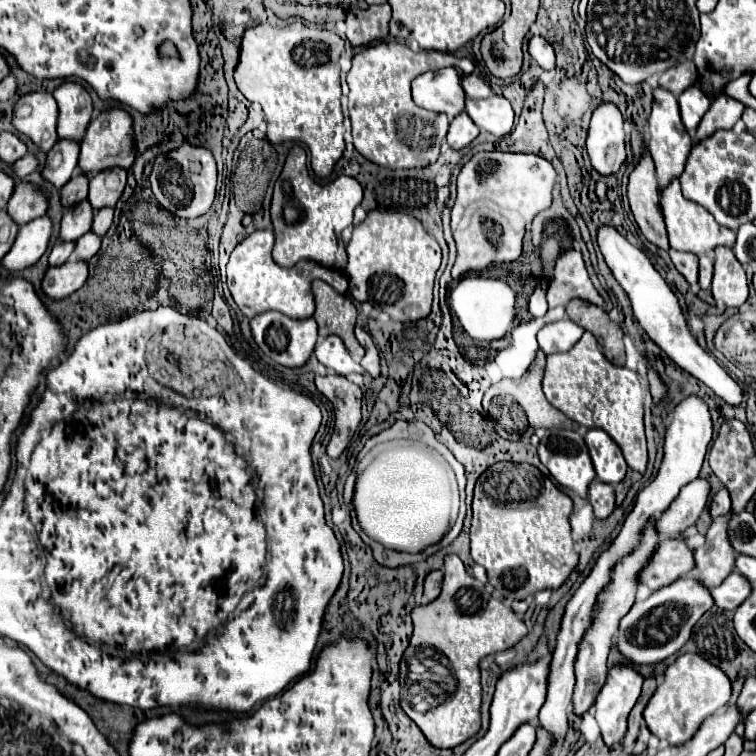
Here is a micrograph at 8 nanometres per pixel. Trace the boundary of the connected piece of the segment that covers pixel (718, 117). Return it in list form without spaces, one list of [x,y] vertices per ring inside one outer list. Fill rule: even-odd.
[[[719,94],[711,102],[711,108],[703,116],[701,124],[697,126],[697,134],[695,134],[693,142],[709,138],[717,130],[731,130],[735,126],[735,122],[741,118],[743,110],[745,110],[745,106],[741,102],[729,98],[727,94]]]

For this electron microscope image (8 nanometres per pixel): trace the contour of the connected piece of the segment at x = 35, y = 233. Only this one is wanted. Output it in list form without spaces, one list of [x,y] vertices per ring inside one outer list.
[[[41,216],[21,226],[13,248],[1,260],[3,268],[7,268],[9,272],[21,272],[33,266],[45,254],[49,236],[51,236],[51,220],[47,216]]]

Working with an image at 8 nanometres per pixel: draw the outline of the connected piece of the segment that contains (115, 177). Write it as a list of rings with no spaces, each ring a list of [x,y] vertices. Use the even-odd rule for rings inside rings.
[[[103,170],[101,174],[93,174],[93,178],[89,178],[89,196],[87,196],[93,210],[101,210],[105,206],[115,208],[117,200],[123,194],[125,180],[127,170]]]

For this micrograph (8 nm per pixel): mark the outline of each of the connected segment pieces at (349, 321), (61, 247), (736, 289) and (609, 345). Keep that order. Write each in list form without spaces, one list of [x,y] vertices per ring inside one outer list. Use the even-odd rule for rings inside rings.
[[[323,280],[313,282],[313,296],[317,304],[313,318],[319,324],[319,336],[331,336],[331,334],[339,336],[345,342],[345,348],[349,350],[351,358],[355,362],[361,362],[365,350],[361,348],[361,344],[355,342],[353,334],[357,320],[357,310],[353,302],[347,296],[335,292]]]
[[[57,242],[49,254],[49,266],[61,266],[69,260],[75,244],[73,242]]]
[[[731,248],[715,250],[715,274],[711,294],[715,302],[723,302],[727,308],[739,308],[749,296],[745,270],[737,262]]]
[[[575,298],[567,304],[567,316],[597,338],[597,342],[599,342],[605,358],[609,358],[609,362],[613,362],[617,366],[625,366],[625,348],[623,348],[623,340],[621,340],[623,332],[621,332],[619,324],[609,320],[609,316],[603,308]]]

